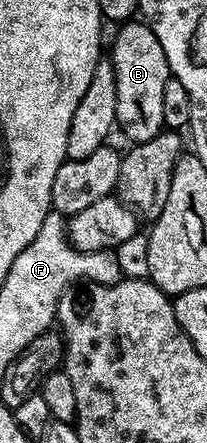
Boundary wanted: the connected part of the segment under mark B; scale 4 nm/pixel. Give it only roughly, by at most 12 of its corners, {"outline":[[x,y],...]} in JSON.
{"outline":[[141,19],[117,26],[108,57],[116,125],[139,145],[164,129],[170,78]]}

